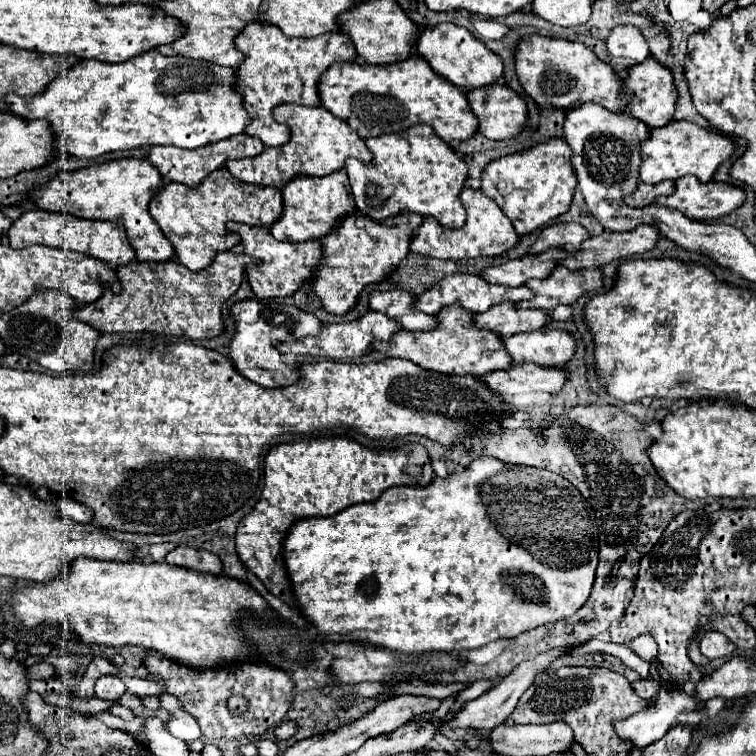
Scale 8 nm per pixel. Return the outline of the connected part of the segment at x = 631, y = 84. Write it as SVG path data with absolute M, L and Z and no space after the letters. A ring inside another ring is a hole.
M649 57L643 63L637 63L635 67L631 67L623 87L625 87L623 89L625 93L633 93L631 115L637 117L639 121L643 121L647 127L655 129L655 127L663 127L669 121L673 121L675 103L677 103L677 89L673 85L673 73L669 73L669 69L665 69L659 61Z

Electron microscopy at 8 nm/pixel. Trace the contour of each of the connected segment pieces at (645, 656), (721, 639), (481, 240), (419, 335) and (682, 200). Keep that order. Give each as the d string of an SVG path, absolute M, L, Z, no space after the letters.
M639 635L639 637L633 639L631 643L627 643L627 647L633 649L633 651L635 651L643 661L647 661L647 663L655 661L655 657L657 657L657 643L654 639L651 639L649 635Z
M709 631L703 635L701 639L701 653L705 657L709 657L711 661L713 659L723 659L723 657L729 657L737 651L737 647L719 631Z
M463 189L459 195L465 211L467 211L467 223L461 229L447 229L439 225L437 219L425 217L423 225L415 231L413 241L411 241L411 251L417 255L425 257L435 257L435 259L451 259L451 261L461 261L461 259L475 259L475 257L497 257L507 253L509 249L517 247L519 235L515 233L509 217L495 205L493 199L489 199L483 191L475 189Z
M451 305L445 307L437 315L439 325L433 331L399 331L391 337L389 349L385 351L387 357L401 357L409 359L423 369L437 371L437 373L447 373L447 375L487 375L499 369L509 369L513 365L513 359L505 353L505 345L501 335L487 331L487 329L477 329L473 325L473 313L463 309L461 305Z
M683 177L675 183L675 193L659 197L657 203L679 209L693 221L721 219L745 203L747 193L731 183L709 181L701 183L697 177Z

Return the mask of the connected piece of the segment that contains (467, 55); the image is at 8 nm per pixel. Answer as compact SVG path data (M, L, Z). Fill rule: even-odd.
M441 23L435 27L427 27L421 31L421 37L417 39L417 53L429 61L433 71L437 71L441 77L451 81L457 87L463 87L467 91L477 87L493 85L497 79L503 77L503 61L497 53L487 49L479 39L475 39L469 29Z

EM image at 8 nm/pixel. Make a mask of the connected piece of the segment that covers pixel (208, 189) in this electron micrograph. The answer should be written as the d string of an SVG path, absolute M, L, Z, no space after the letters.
M219 169L213 175L205 177L199 187L187 187L183 183L167 183L149 205L151 217L159 223L163 235L171 241L177 253L177 261L191 271L201 271L213 263L213 259L235 247L241 239L237 233L225 229L227 221L249 223L267 227L281 217L283 197L279 189L265 189L257 185L247 185L237 181L227 169Z

